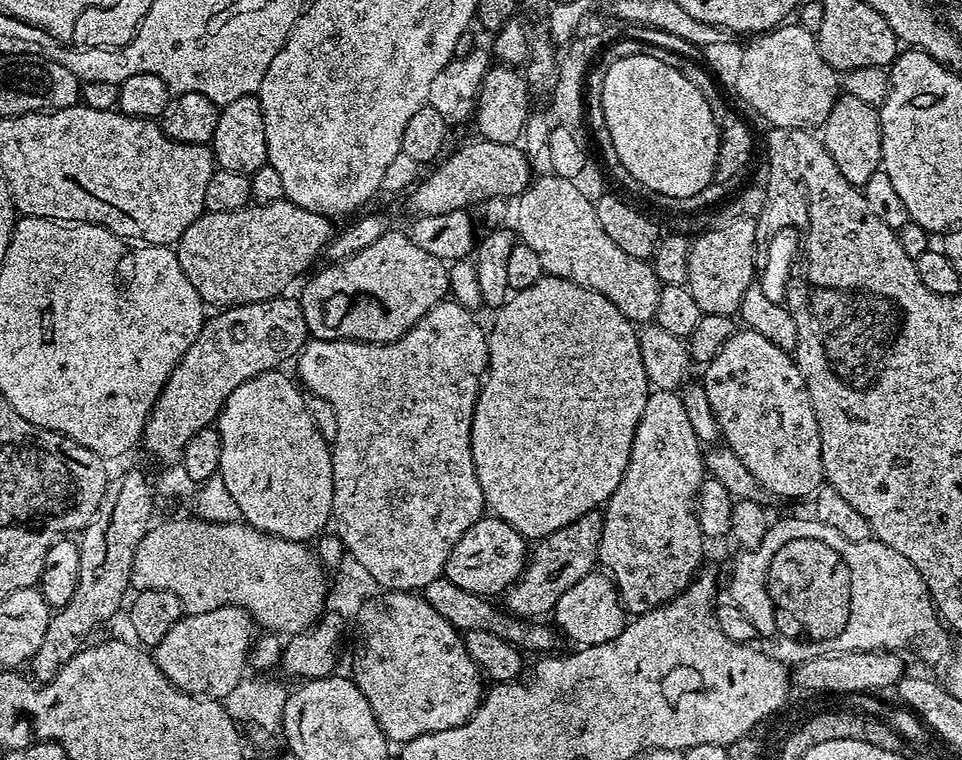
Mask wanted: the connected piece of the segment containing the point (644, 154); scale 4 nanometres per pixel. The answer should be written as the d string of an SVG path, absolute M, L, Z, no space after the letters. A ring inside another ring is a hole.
M652 56L618 58L618 62L604 68L602 110L614 150L618 150L622 166L630 170L641 189L649 188L660 196L669 196L673 202L679 202L705 189L714 180L720 128L714 122L714 114L710 114L706 98L702 98L702 90L698 90L698 86L694 86L690 78L684 78L677 69Z

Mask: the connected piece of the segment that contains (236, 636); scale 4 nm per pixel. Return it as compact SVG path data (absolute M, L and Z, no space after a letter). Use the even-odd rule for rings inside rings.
M227 604L209 612L184 614L154 647L158 670L174 686L191 696L223 701L240 680L245 679L253 649L254 621L242 608Z

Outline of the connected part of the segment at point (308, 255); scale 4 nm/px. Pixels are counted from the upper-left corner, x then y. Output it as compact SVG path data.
M287 198L269 204L249 203L248 207L233 212L205 212L186 226L182 238L174 245L174 251L178 266L182 266L182 274L190 278L190 286L198 290L205 305L217 304L215 307L223 310L235 304L253 304L285 295L288 287L309 271L307 268L315 262L316 255L327 249L334 235L332 224L329 217L306 210Z

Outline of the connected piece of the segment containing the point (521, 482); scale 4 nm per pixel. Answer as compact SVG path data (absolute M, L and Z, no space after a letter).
M545 274L532 286L526 286L526 290L512 292L495 316L492 329L489 327L486 332L488 370L480 385L472 415L470 446L474 454L474 470L478 474L478 486L482 486L487 511L535 542L541 536L554 534L554 530L562 530L562 526L582 518L582 514L597 511L607 504L614 490L618 490L618 482L622 482L622 474L630 460L634 430L638 426L638 418L642 416L642 406L646 406L650 385L646 378L646 366L642 366L642 350L638 350L637 325L627 320L614 302L602 298L602 294L594 290L578 286L566 278Z

